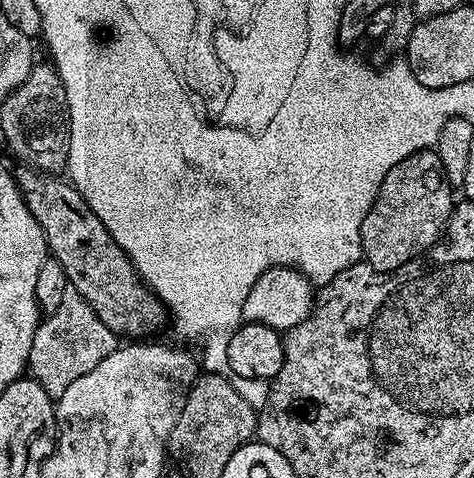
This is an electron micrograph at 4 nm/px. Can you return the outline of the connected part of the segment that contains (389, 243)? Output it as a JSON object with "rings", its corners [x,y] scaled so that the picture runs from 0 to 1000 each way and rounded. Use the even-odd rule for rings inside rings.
{"rings":[[[914,310],[890,312],[884,320],[861,324],[819,366],[810,366],[810,383],[802,383],[802,400],[785,425],[785,441],[768,450],[768,467],[759,475],[764,502],[764,536],[770,552],[785,556],[797,571],[829,571],[833,563],[852,559],[863,546],[876,546],[924,510],[943,462],[962,427],[960,397],[941,379],[932,358],[930,337]]]}

